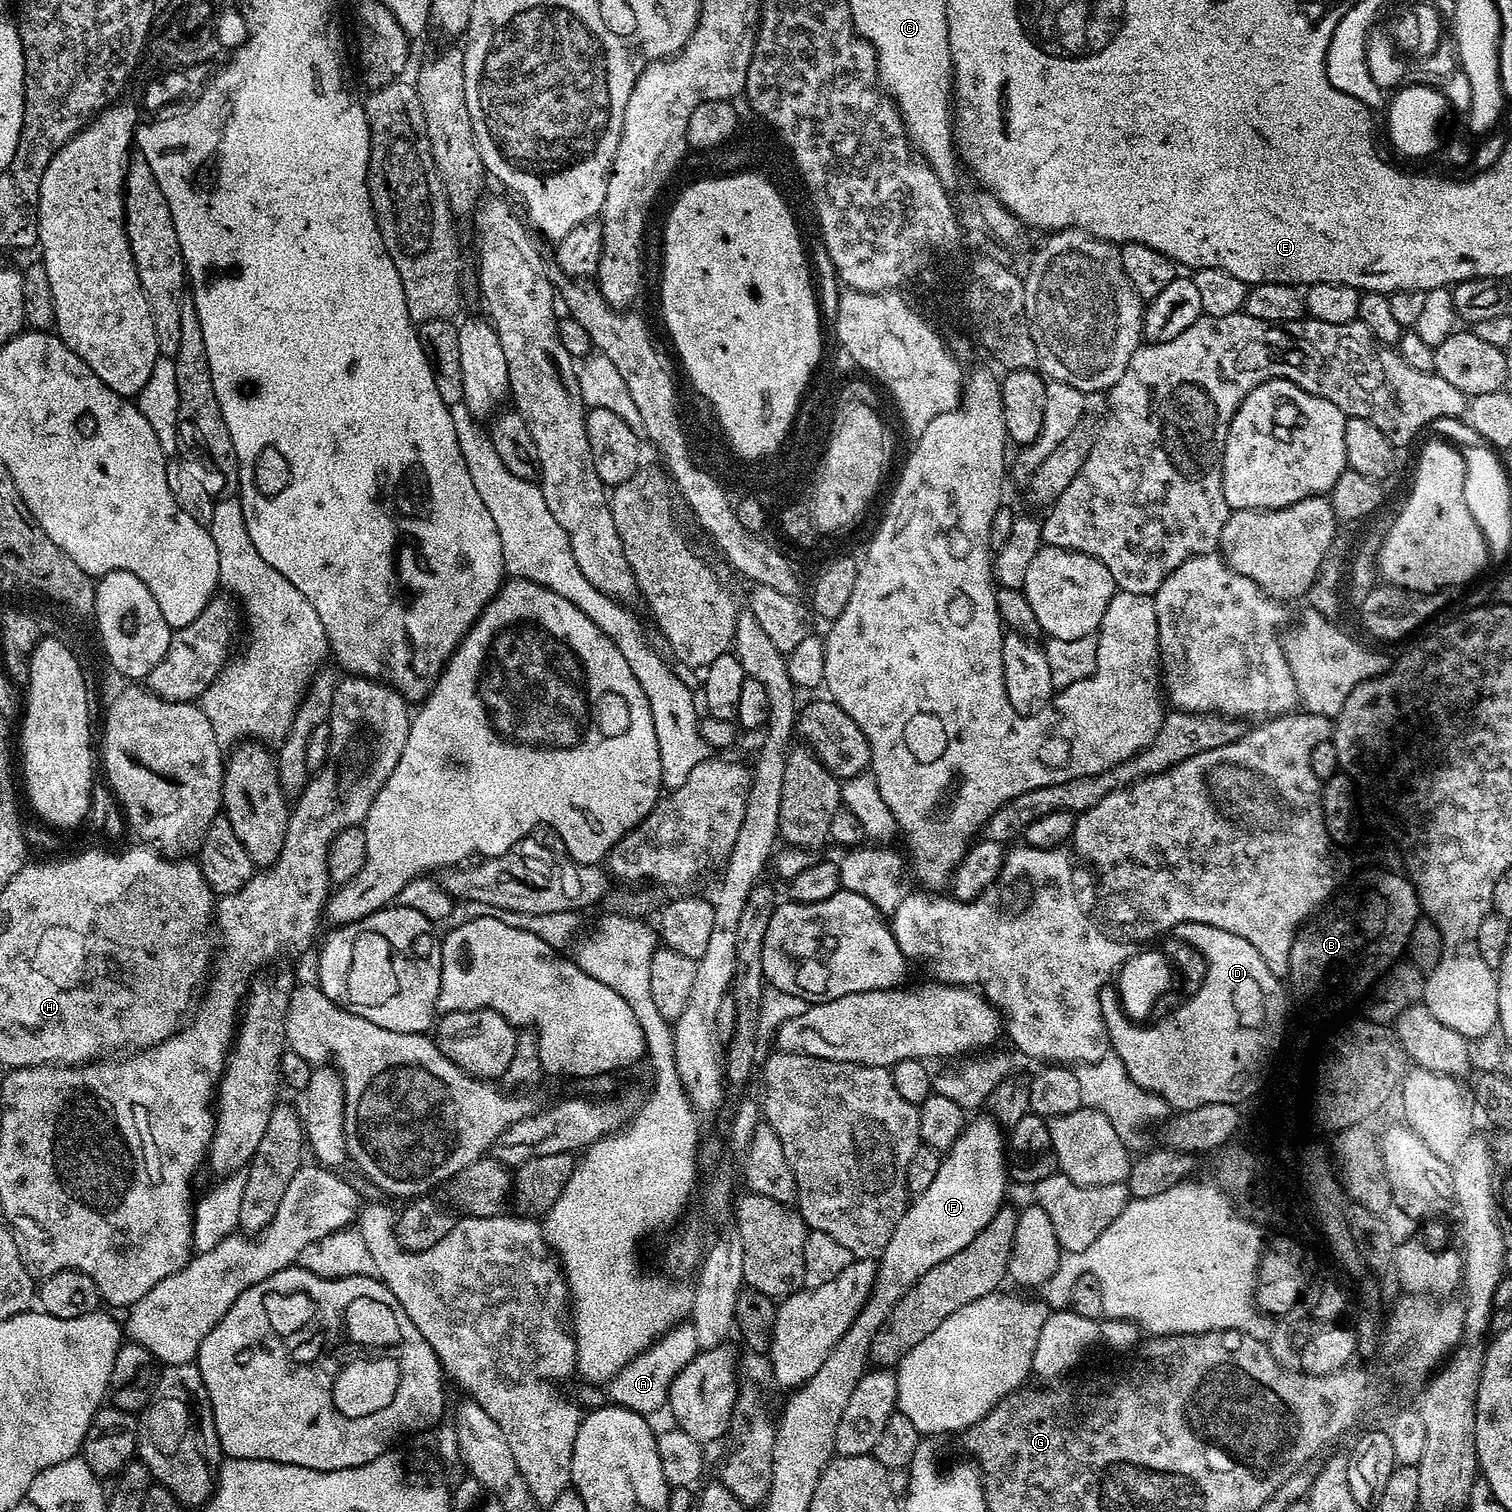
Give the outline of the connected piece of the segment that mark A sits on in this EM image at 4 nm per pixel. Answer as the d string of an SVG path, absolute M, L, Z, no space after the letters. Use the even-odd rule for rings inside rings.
M690 1322L675 1325L670 1331L665 1332L642 1354L635 1356L626 1367L609 1381L611 1400L619 1407L632 1409L640 1415L653 1415L667 1407L669 1388L674 1378L693 1361L700 1349L697 1346L695 1331Z

